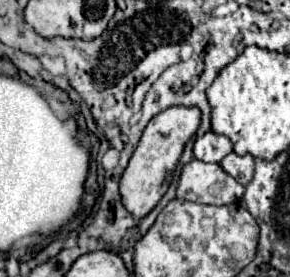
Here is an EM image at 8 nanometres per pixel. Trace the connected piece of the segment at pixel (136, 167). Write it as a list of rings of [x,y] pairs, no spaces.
[[[169,107],[165,111],[161,111],[159,115],[155,115],[151,119],[151,123],[145,127],[143,137],[137,145],[137,149],[133,151],[127,169],[121,175],[121,199],[123,205],[127,207],[127,211],[131,215],[145,217],[157,203],[159,199],[165,195],[165,191],[169,189],[169,183],[173,179],[173,171],[175,165],[183,153],[185,143],[195,135],[195,131],[199,129],[201,123],[201,109],[199,107]]]

